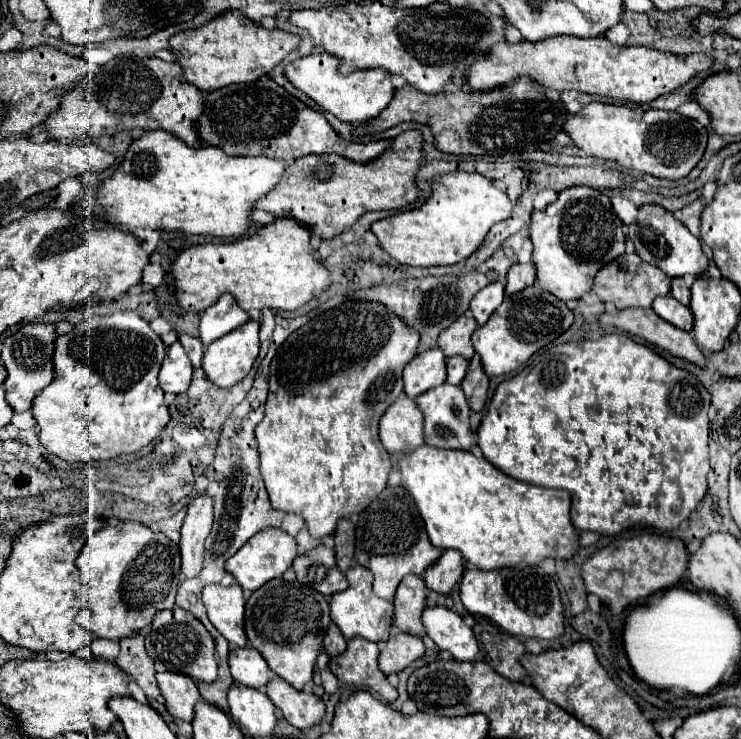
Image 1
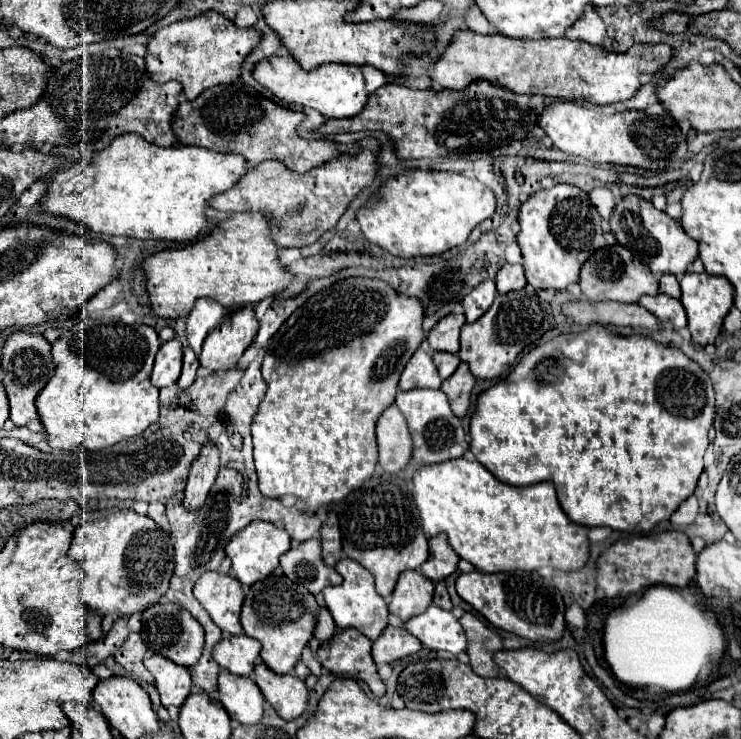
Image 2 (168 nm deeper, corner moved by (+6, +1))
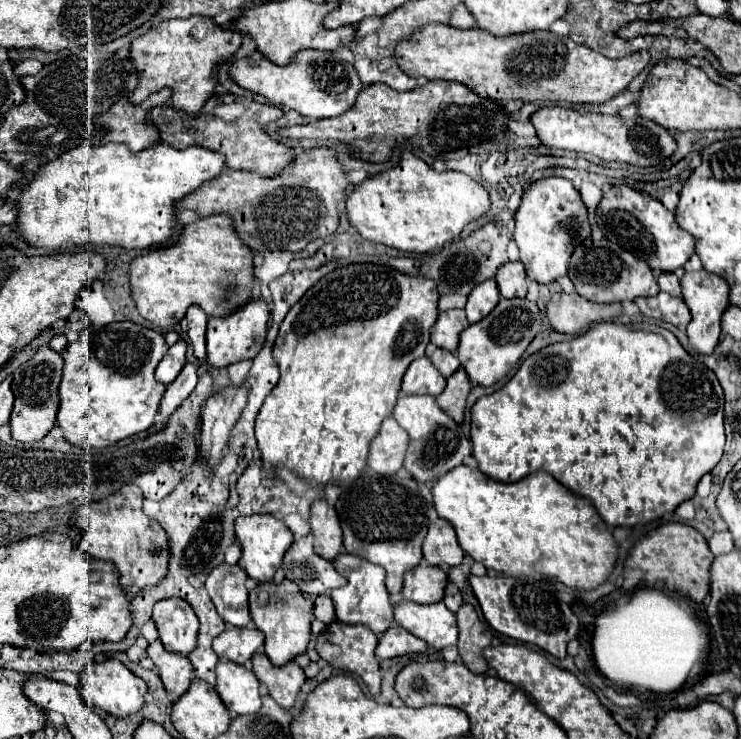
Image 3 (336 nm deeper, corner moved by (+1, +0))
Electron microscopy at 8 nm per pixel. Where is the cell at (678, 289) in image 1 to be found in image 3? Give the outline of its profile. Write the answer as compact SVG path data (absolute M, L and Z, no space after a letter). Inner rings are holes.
M658 273L658 287L674 297L680 297L680 281L674 273Z

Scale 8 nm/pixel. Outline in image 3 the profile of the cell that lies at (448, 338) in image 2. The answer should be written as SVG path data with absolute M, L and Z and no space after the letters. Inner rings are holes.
M448 309L438 315L438 321L432 327L432 343L446 351L456 351L460 333L468 327L464 309Z

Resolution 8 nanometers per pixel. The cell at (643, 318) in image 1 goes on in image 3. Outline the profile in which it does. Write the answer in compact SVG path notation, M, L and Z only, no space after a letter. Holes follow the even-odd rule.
M554 293L546 303L546 317L554 331L576 335L584 327L600 321L612 321L620 315L620 305L600 305L572 293Z

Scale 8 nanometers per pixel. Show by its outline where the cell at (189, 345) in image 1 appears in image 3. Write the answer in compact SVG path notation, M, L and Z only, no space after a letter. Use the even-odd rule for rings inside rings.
M186 363L186 367L180 371L180 375L166 387L162 401L160 401L160 417L168 419L180 405L182 401L194 391L198 375L196 375L196 365L194 363Z

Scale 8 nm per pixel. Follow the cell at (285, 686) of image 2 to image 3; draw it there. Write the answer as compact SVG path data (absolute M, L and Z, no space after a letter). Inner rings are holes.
M258 649L252 655L252 671L262 683L266 683L272 699L280 707L286 707L286 709L294 705L294 699L296 699L302 683L306 681L304 671L294 661L288 661L288 663L276 667L270 663L270 659L266 657L266 653L262 649Z

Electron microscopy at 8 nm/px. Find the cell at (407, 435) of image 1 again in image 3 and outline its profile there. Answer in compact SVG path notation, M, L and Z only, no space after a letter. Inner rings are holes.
M386 417L380 433L370 443L368 467L378 475L394 475L402 467L406 443L406 431L398 427L394 417Z

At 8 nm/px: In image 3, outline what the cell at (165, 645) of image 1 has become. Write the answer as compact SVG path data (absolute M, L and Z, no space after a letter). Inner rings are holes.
M178 597L158 601L154 605L152 619L168 651L176 651L182 655L188 655L190 651L194 651L200 623L196 613L186 601Z

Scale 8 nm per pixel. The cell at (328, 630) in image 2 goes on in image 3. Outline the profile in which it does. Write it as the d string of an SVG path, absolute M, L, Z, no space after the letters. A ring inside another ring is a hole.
M318 595L314 601L314 617L324 621L326 625L334 621L334 605L328 595Z

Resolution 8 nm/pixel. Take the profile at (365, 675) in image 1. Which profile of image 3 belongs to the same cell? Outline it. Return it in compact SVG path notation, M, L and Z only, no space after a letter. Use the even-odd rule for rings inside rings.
M332 621L322 633L316 635L316 651L318 655L328 661L330 665L356 673L368 687L368 691L376 697L380 695L380 667L378 667L378 659L374 655L378 637L362 625L346 625L342 621Z

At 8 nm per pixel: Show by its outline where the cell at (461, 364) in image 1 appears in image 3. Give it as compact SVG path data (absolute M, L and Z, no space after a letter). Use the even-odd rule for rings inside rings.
M436 349L430 357L430 361L434 363L434 367L442 373L442 377L450 377L458 367L460 367L460 361L454 353L450 351L442 351L442 349Z

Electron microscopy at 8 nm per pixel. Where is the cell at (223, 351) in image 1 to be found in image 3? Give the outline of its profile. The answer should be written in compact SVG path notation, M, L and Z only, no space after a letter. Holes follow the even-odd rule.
M250 299L246 305L228 313L226 317L210 317L208 333L206 333L208 365L228 367L228 365L244 361L244 359L254 359L260 353L260 349L264 347L268 319L270 319L270 311L268 311L268 305L264 299Z

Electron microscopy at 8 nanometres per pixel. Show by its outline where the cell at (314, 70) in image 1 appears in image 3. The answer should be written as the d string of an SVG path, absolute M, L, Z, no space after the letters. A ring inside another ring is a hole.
M302 49L292 57L288 65L282 65L282 67L268 63L268 59L264 57L258 57L258 59L244 57L234 61L228 67L228 73L230 73L230 79L242 89L262 95L274 105L286 105L288 109L298 111L308 121L342 115L342 111L348 111L354 105L358 91L362 91L362 83L354 67L348 61L340 59L340 55L336 55L334 51Z

